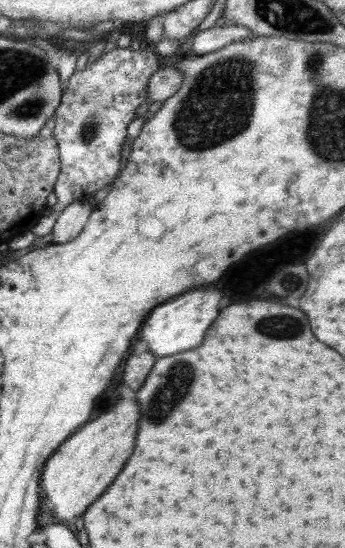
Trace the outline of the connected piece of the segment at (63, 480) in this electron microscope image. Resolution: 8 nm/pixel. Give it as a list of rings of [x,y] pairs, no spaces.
[[[121,399],[111,411],[85,423],[49,456],[41,472],[40,487],[55,506],[56,523],[72,526],[75,518],[85,513],[85,509],[113,483],[133,453],[139,417],[139,405],[135,401]]]

